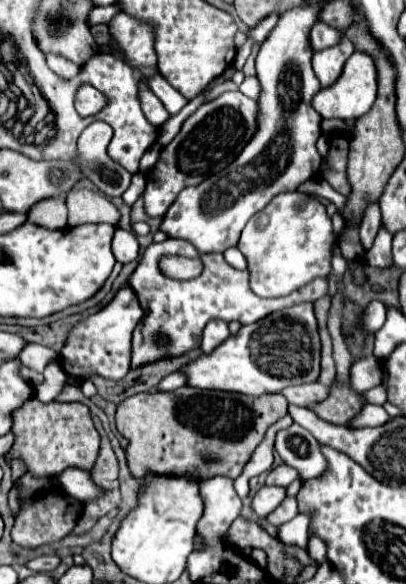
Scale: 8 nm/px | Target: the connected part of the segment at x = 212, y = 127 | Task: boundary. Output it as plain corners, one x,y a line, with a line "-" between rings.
240,91
222,93
220,97
200,105
182,125
170,145
162,149
162,159
150,175
146,175
144,209
152,217
162,217
176,195
190,185
202,183
206,177
226,169
254,137
258,129
258,103

